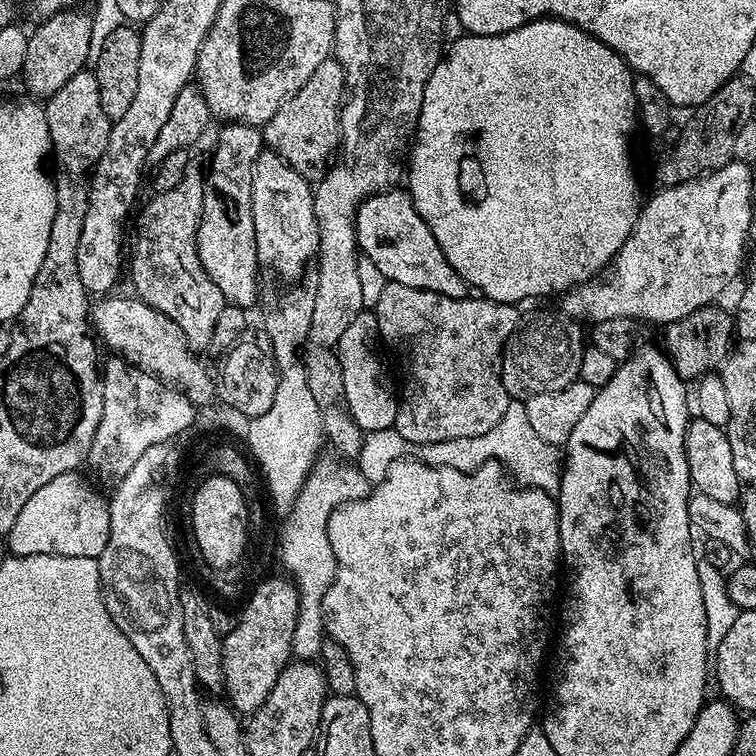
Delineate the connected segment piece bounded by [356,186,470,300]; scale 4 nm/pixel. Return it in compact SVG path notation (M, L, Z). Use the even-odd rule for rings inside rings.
M403 187L389 188L386 192L375 192L373 196L367 196L356 211L356 243L359 251L382 270L385 281L401 284L402 286L414 286L418 290L430 290L434 294L446 294L446 298L469 299L470 289L468 283L446 262L446 254L442 254L442 246L438 246L438 238L426 226L422 214L412 201L412 193Z

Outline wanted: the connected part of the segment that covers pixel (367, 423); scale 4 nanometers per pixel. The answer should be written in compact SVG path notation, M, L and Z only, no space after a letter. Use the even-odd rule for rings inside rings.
M371 311L359 312L346 326L342 342L338 342L338 362L342 362L342 383L346 385L346 402L354 422L364 433L386 430L393 427L398 414L398 388L386 373L380 372L380 356L376 353L376 344L380 340L380 331L375 315Z

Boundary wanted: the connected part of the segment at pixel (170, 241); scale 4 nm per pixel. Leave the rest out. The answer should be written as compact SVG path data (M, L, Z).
M188 187L156 192L153 200L141 210L136 241L132 244L132 284L139 299L178 322L193 352L204 354L211 349L214 325L226 301L222 290L210 282L198 258L196 235L204 209L204 189Z

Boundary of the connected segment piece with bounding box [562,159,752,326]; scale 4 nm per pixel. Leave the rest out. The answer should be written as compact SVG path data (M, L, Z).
M731 159L721 168L714 168L685 184L671 185L667 189L668 200L660 192L654 193L649 200L647 197L632 233L602 278L593 278L563 293L563 315L576 322L589 320L592 326L615 316L626 316L636 322L649 320L652 324L667 326L694 314L694 310L707 308L719 301L716 299L723 294L724 287L739 274L744 264L744 251L748 248L748 231L752 228L751 170L747 163Z

